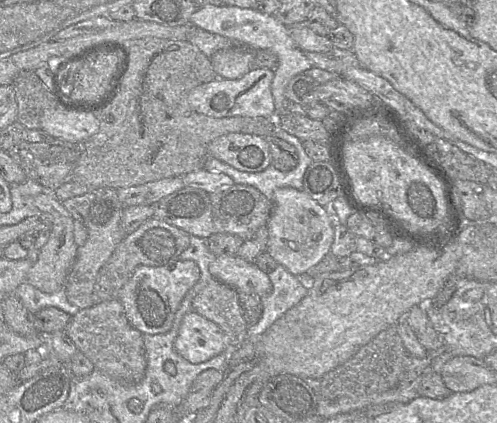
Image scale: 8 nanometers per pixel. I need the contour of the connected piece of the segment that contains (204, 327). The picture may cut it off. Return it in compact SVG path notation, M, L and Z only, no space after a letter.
M189 311L181 319L174 348L184 359L198 364L230 351L230 344L229 337L215 322Z

